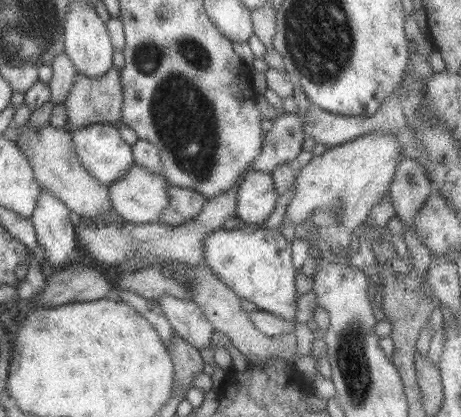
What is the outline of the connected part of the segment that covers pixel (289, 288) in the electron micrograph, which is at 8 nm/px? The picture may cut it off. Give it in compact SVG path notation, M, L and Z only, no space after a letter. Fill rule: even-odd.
M256 226L239 227L238 229L217 230L203 238L203 263L237 297L246 299L256 305L258 310L281 316L295 323L295 270L291 264L290 243L282 236L280 228L263 229Z

